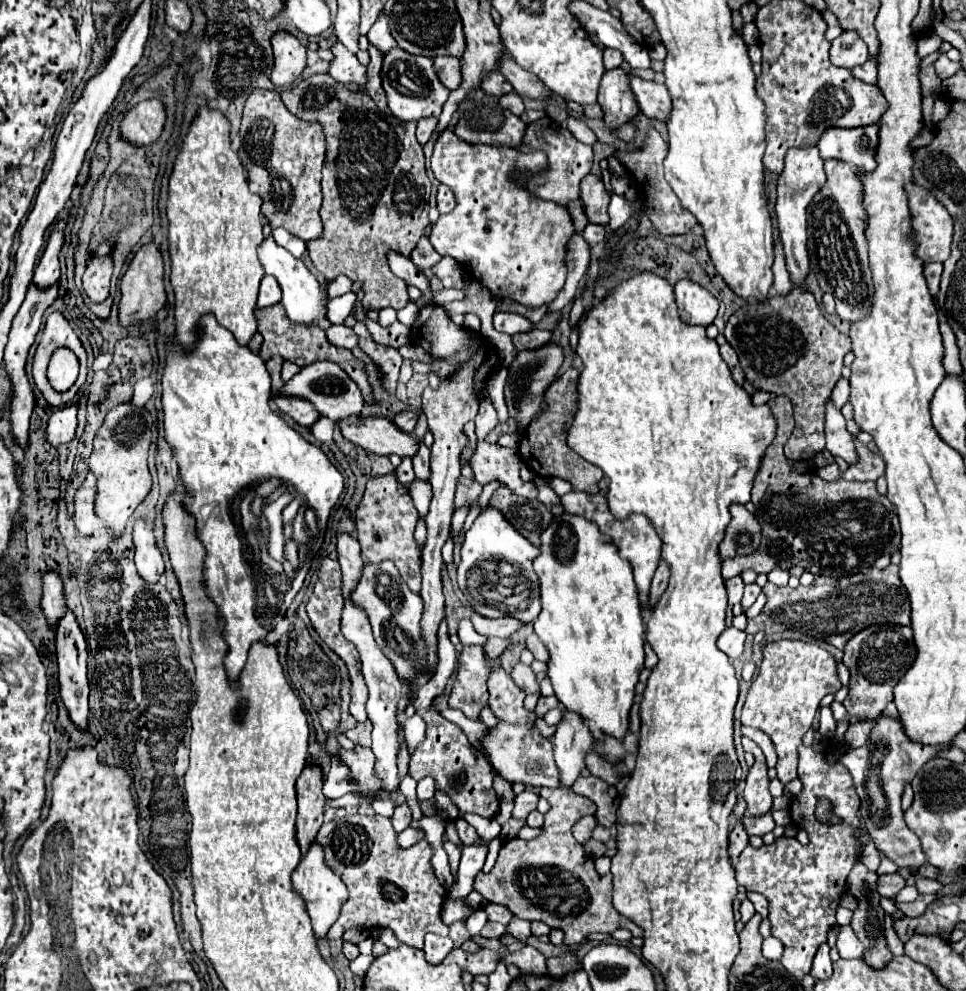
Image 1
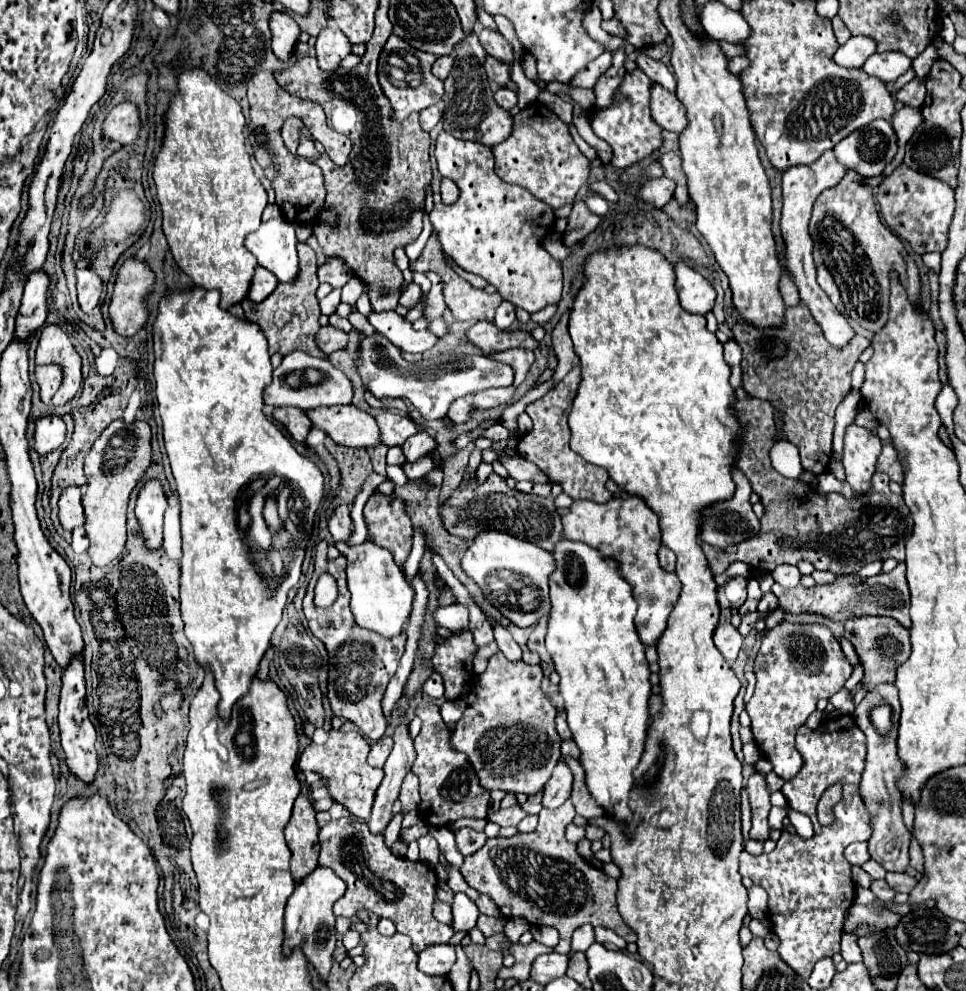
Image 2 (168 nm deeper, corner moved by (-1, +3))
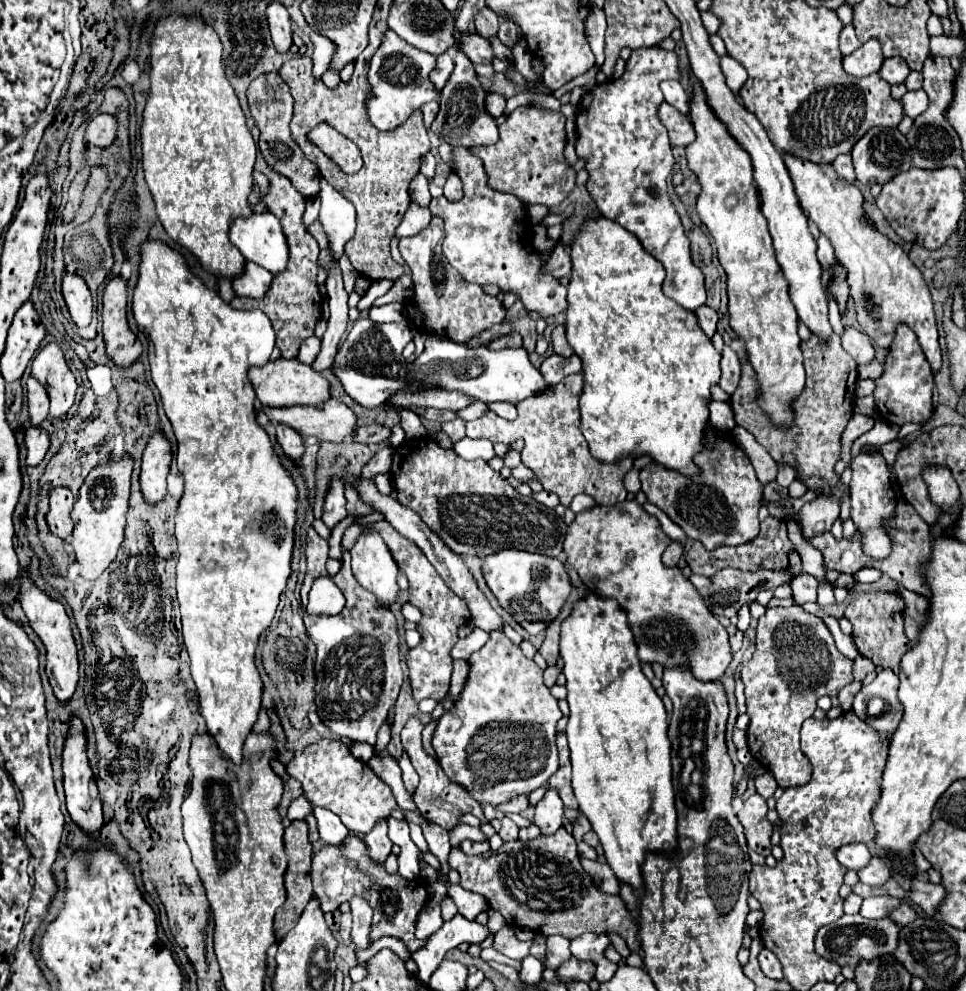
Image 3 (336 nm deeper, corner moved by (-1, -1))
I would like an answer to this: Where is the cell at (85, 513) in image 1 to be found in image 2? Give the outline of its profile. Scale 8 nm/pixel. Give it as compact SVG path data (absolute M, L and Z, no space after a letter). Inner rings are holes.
M67 487L59 499L59 521L63 529L71 529L71 523L85 525L85 509L81 503L81 487Z

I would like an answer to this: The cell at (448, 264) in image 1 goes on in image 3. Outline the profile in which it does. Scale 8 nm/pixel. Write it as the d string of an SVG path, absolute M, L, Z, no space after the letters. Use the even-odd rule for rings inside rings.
M433 215L431 223L421 229L413 237L403 237L399 241L399 251L405 263L409 265L413 279L413 299L411 303L419 307L423 313L425 331L433 331L435 335L447 337L455 343L463 343L467 337L479 333L479 329L487 329L487 325L497 325L505 319L505 307L497 297L491 297L483 291L483 287L463 281L457 269L453 269L441 253L443 241L443 221Z

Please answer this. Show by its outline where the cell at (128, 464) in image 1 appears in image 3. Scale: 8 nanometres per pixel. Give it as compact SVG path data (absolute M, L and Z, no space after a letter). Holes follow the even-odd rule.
M123 457L117 463L103 461L97 465L87 481L79 491L79 499L73 505L71 519L73 519L73 533L71 533L71 547L75 561L79 563L79 575L87 581L97 579L109 563L115 559L125 529L125 513L127 513L127 497L129 497L129 483L131 483L131 457Z

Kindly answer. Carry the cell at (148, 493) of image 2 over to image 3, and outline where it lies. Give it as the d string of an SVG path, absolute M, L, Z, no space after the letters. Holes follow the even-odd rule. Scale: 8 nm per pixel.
M155 429L143 449L141 463L141 491L147 501L161 501L167 493L167 473L171 465L171 441L161 429Z

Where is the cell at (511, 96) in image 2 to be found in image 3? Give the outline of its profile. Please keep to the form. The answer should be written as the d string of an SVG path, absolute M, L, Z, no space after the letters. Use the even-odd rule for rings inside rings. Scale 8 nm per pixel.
M487 93L485 97L485 109L491 117L501 117L503 115L503 109L505 109L505 97L497 95L497 93Z

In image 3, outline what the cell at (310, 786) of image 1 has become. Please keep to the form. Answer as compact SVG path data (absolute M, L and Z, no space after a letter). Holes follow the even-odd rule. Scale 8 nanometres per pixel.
M293 821L289 823L289 827L285 829L285 855L287 855L287 871L285 871L285 889L287 889L287 899L283 903L281 909L277 909L275 915L275 937L277 943L281 943L281 939L295 927L295 923L299 921L305 905L311 901L313 897L313 887L311 887L311 859L313 859L313 851L311 851L311 843L307 839L307 823L305 821Z

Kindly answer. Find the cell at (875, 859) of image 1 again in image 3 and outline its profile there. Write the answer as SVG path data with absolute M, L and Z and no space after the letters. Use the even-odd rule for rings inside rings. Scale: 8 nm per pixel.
M851 843L837 851L837 861L847 869L859 871L861 867L865 867L869 863L869 859L871 859L871 851L863 843Z

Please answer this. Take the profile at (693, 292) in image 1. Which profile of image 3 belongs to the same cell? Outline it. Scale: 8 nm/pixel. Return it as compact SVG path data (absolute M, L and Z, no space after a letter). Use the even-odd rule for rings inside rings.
M643 47L635 49L625 65L625 73L619 79L607 79L601 85L595 85L589 89L581 103L577 105L577 119L575 119L575 131L577 131L577 143L575 151L577 157L585 161L583 169L589 173L589 179L585 183L591 199L595 201L597 209L603 217L623 225L627 231L631 231L651 253L655 259L659 259L665 269L667 277L663 283L663 293L683 305L689 311L695 311L697 307L705 305L705 279L699 267L691 261L691 249L689 239L685 235L683 223L679 219L679 213L673 207L673 201L667 191L667 177L673 173L675 157L671 153L667 129L661 123L657 109L663 103L663 93L659 83L665 79L681 79L679 73L679 57L675 51L665 51L659 47Z

